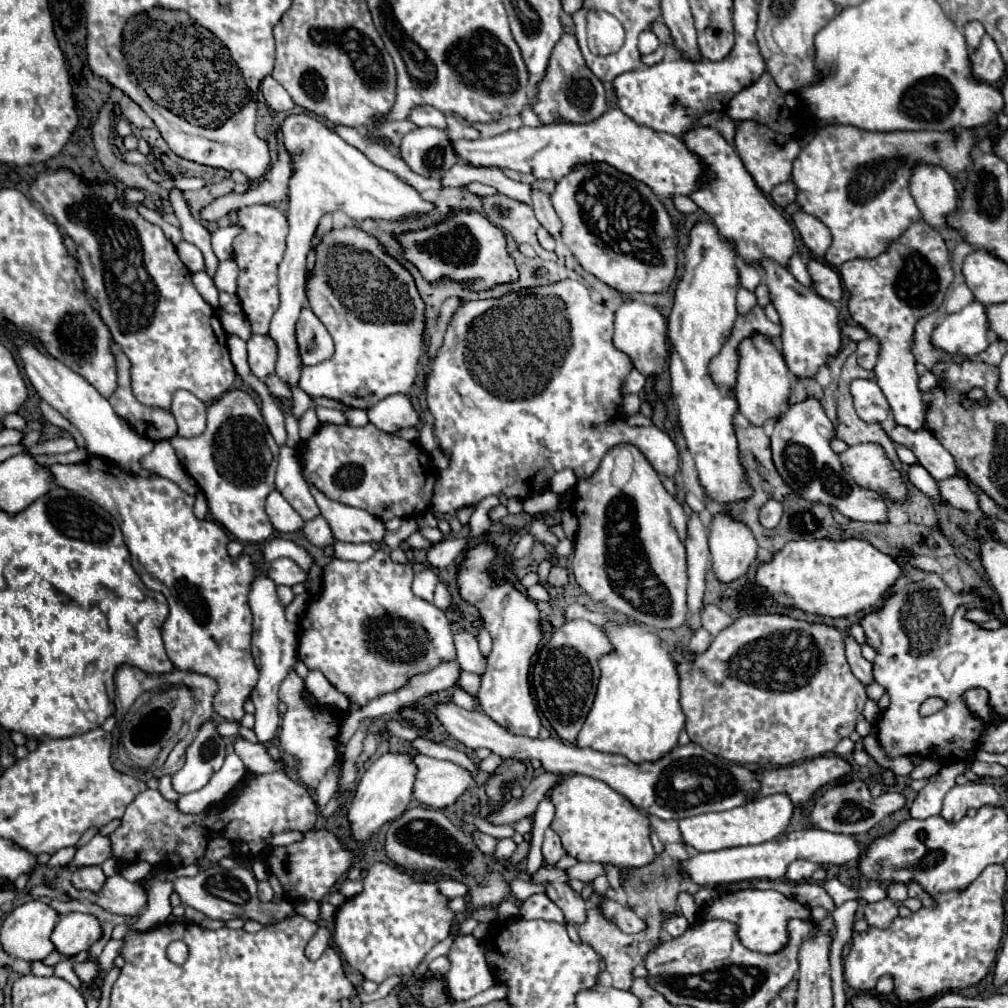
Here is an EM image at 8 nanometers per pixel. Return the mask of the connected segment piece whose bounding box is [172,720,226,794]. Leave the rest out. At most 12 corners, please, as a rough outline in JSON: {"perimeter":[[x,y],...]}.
{"perimeter":[[216,722],[200,726],[186,764],[172,776],[180,794],[200,790],[226,756]]}

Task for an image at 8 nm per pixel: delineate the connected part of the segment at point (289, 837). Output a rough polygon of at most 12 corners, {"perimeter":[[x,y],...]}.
{"perimeter":[[282,832],[268,840],[268,846],[284,846],[300,840],[302,832]]}

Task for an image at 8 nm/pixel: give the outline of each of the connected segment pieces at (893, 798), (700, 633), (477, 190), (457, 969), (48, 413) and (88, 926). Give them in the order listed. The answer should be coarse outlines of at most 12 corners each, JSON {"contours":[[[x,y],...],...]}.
{"contours":[[[860,780],[828,788],[812,822],[836,834],[864,834],[902,810],[906,796],[872,798]],[[704,628],[696,630],[688,644],[690,652],[704,652],[712,636]],[[470,182],[468,188],[478,196],[494,196],[498,194],[496,188]],[[456,934],[446,956],[452,1000],[494,984],[484,946]],[[38,400],[42,414],[56,426],[66,428],[84,448],[84,438],[80,432],[68,424],[50,404]],[[66,914],[50,940],[62,956],[90,950],[100,938],[92,914]]]}

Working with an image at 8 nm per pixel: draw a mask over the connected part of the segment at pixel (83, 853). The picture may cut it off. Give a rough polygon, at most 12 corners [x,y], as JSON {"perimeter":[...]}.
{"perimeter":[[94,836],[64,870],[100,866],[110,856],[108,836]]}

